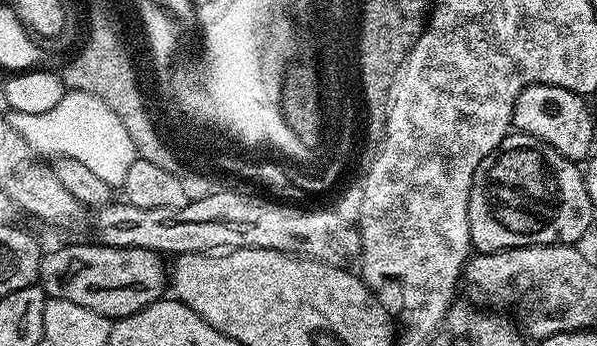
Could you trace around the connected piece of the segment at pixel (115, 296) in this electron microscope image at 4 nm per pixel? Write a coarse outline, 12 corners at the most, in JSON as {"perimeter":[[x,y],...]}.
{"perimeter":[[95,243],[43,253],[38,282],[111,320],[160,299],[157,251]]}

